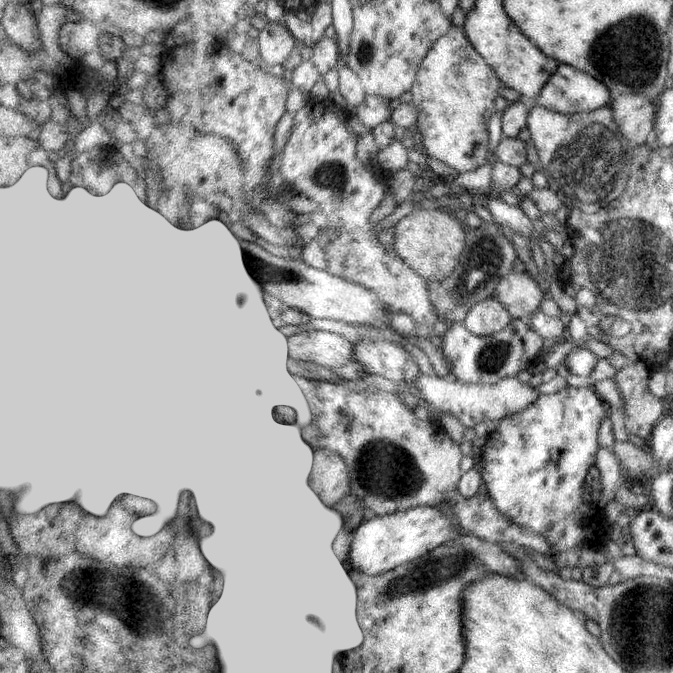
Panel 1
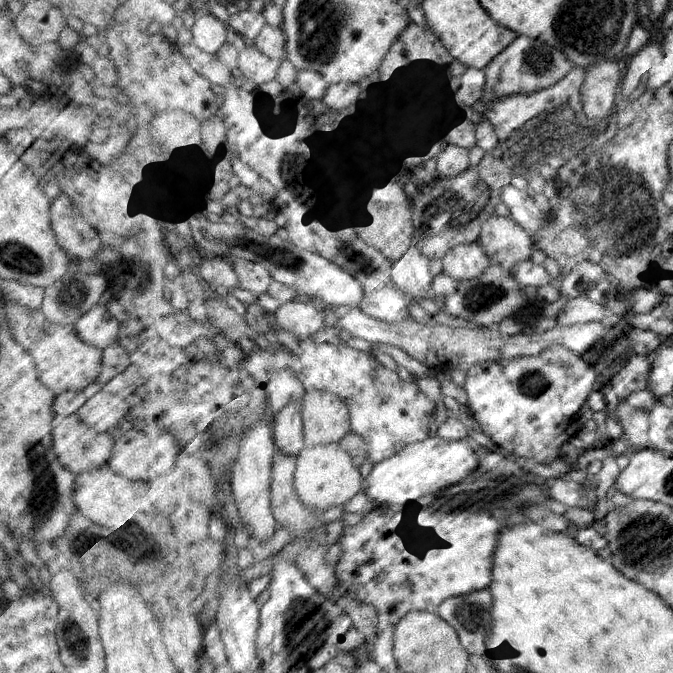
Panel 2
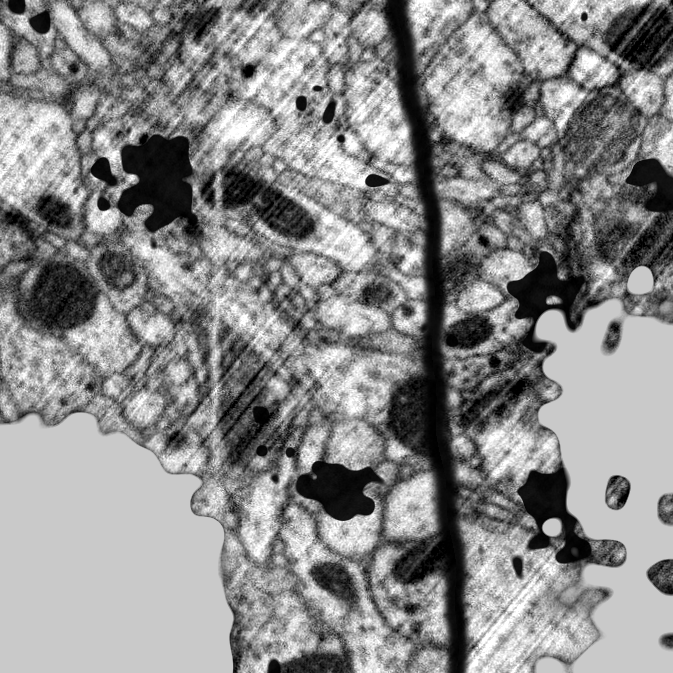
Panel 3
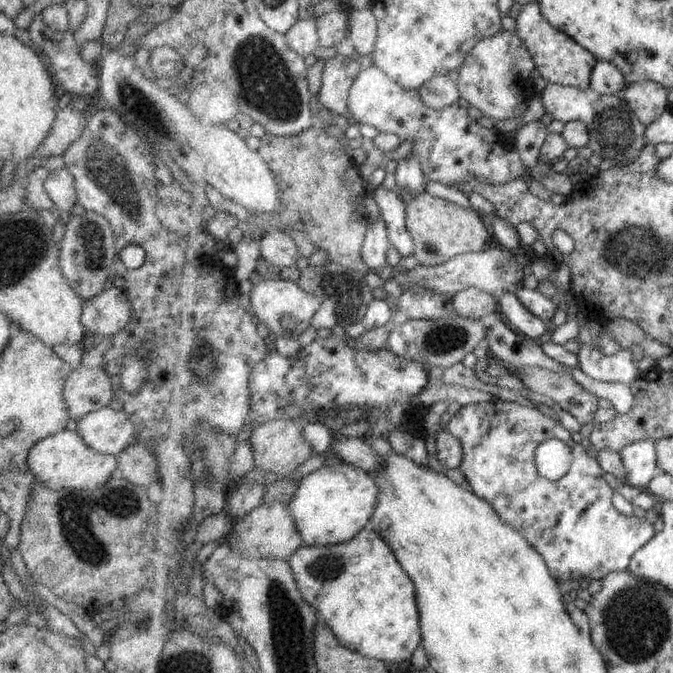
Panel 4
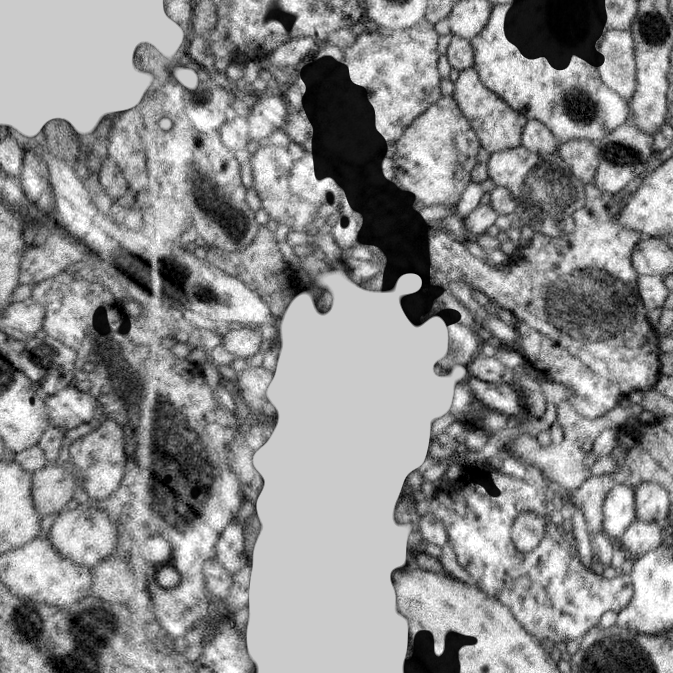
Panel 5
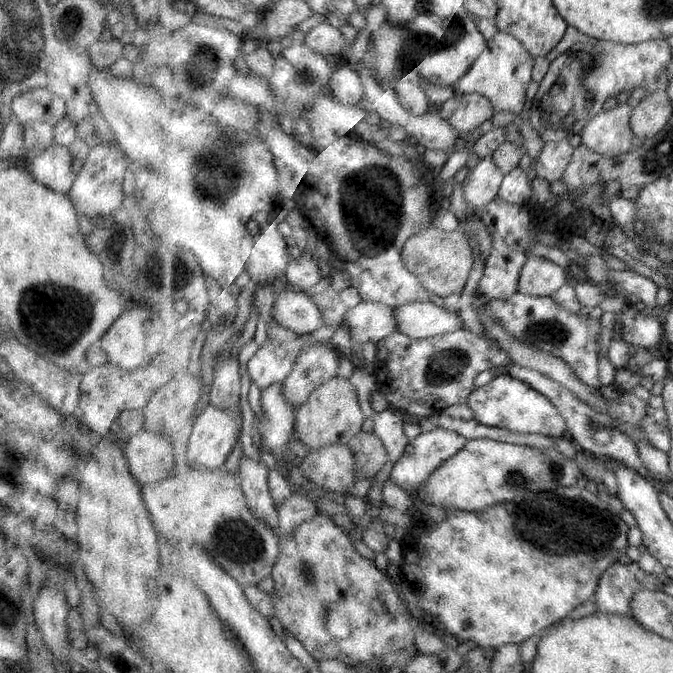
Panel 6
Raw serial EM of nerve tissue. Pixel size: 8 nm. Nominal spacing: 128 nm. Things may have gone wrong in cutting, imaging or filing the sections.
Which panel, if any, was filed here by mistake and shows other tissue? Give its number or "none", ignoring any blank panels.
none

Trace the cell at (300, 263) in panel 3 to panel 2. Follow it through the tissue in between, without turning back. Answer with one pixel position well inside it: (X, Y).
(253, 276)

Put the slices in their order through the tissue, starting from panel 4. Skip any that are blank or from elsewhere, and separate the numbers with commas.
4, 5, 3, 1, 2, 6

